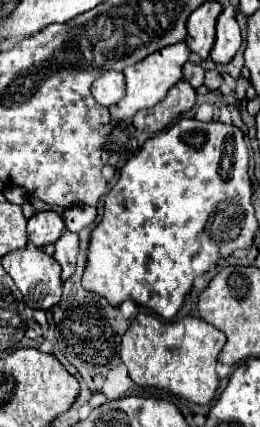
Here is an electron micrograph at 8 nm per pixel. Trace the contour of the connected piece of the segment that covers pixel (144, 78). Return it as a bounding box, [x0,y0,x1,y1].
[109,42,190,120]

